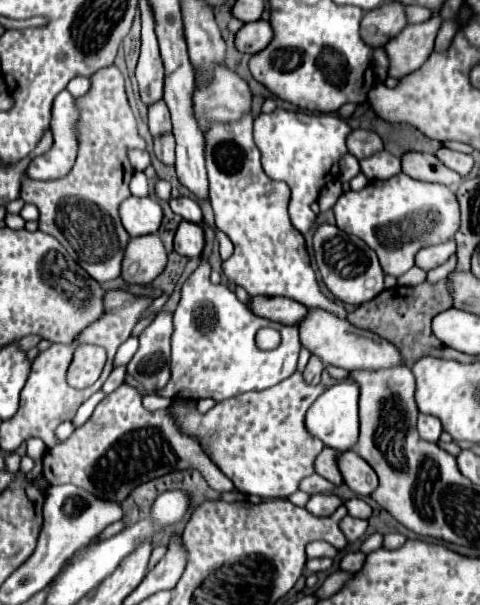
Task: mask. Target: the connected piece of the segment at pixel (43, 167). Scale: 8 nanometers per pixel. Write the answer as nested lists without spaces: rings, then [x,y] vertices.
[[[62,90],[52,104],[50,129],[53,145],[44,155],[34,158],[26,170],[32,180],[54,180],[70,172],[76,160],[78,140],[74,138],[74,122],[78,120],[78,108],[68,90]]]

